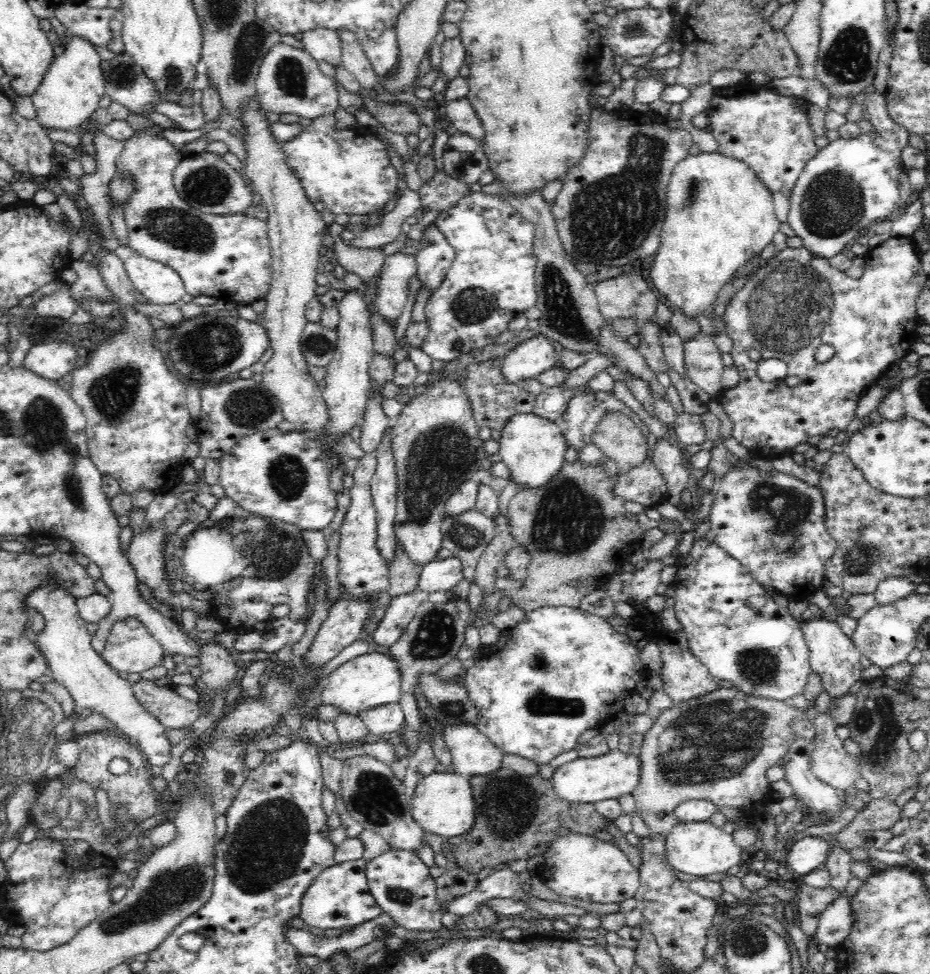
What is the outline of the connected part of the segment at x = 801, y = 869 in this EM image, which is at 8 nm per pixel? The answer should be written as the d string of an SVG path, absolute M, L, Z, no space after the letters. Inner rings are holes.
M804 836L792 844L787 854L786 866L796 874L806 875L818 868L822 868L827 862L830 846L826 840L816 836Z

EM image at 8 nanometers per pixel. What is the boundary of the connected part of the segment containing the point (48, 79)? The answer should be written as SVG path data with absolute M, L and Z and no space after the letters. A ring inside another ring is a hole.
M72 35L69 43L63 46L61 55L54 58L45 77L31 96L36 110L37 121L46 128L76 131L76 128L88 120L105 93L105 74L100 69L100 56L94 44L84 35Z

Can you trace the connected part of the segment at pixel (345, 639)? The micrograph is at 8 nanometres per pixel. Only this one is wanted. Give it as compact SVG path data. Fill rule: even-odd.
M349 597L337 600L309 647L308 657L326 666L344 648L364 638L364 620L369 616L370 600Z

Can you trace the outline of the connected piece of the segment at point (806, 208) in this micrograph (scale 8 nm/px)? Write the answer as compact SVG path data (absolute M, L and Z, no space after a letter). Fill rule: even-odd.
M879 92L866 94L864 100L864 118L874 125L874 130L866 134L863 130L849 139L840 137L830 141L812 158L798 176L794 188L789 195L790 210L787 223L794 234L800 236L802 244L815 255L832 258L845 252L858 237L862 228L869 228L873 224L886 220L900 208L900 186L898 185L898 163L902 163L902 150L908 144L910 137L908 129L899 125L889 115L885 96Z

